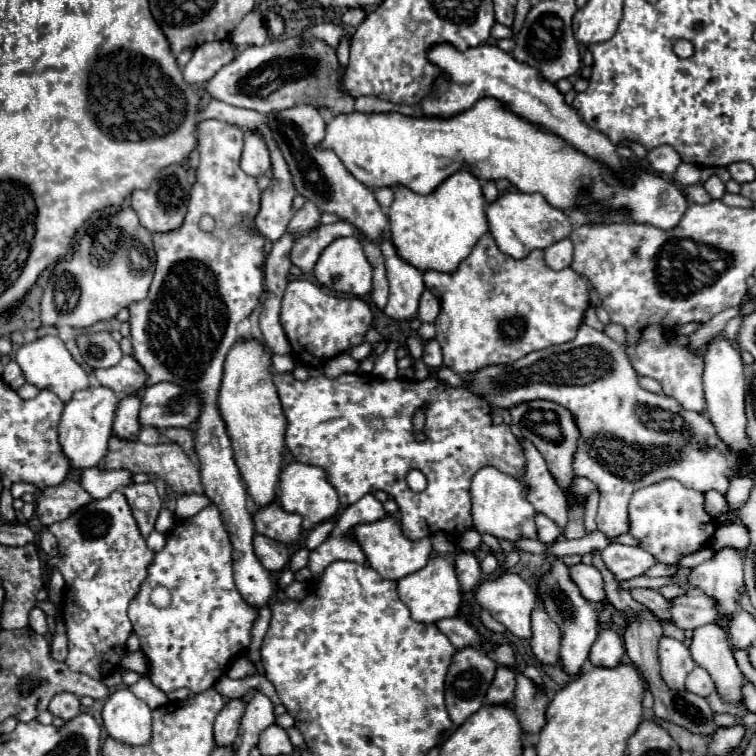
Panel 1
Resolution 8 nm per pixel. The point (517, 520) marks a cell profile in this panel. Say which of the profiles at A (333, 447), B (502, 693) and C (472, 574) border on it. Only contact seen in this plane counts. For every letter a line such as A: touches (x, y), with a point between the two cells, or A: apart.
A: touches (473, 476)
B: apart
C: apart

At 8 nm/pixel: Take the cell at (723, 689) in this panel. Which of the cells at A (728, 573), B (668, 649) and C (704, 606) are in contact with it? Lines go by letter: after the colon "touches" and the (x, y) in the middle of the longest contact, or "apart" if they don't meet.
A: touches (719, 627)
B: touches (691, 656)
C: touches (702, 624)

